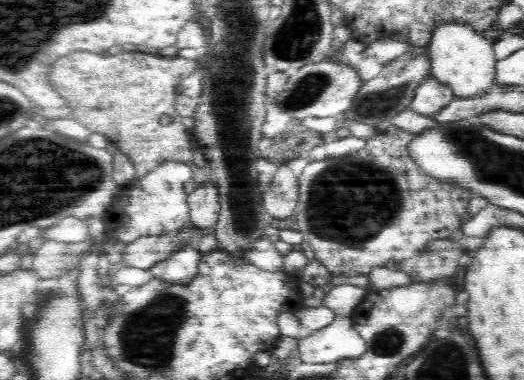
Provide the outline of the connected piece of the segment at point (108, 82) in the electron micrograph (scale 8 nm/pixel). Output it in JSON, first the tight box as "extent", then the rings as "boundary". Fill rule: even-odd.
{"extent":[48,51,211,189],"boundary":[[[74,51],[70,55],[57,59],[48,72],[49,86],[68,102],[69,118],[74,119],[91,132],[101,133],[115,144],[120,152],[130,158],[135,167],[134,179],[142,179],[150,171],[168,161],[186,163],[193,171],[193,180],[185,184],[186,189],[200,187],[205,181],[211,181],[207,169],[198,168],[193,161],[190,146],[190,131],[182,123],[182,118],[175,108],[176,87],[192,72],[198,69],[196,59],[190,60],[180,56],[164,57],[144,52],[120,52],[119,54],[100,55],[90,51]],[[162,115],[168,115],[170,122],[160,123]]]}

